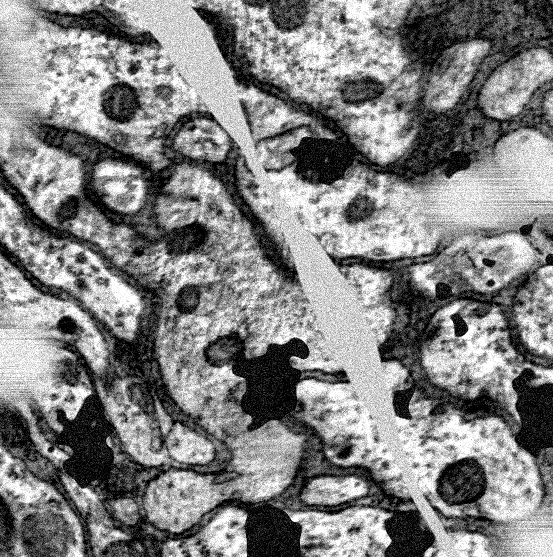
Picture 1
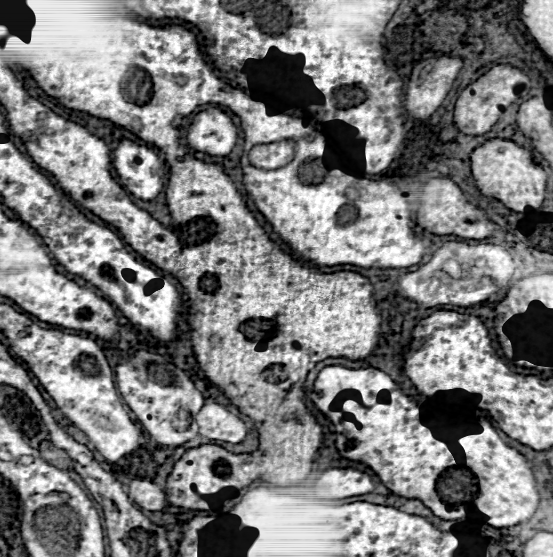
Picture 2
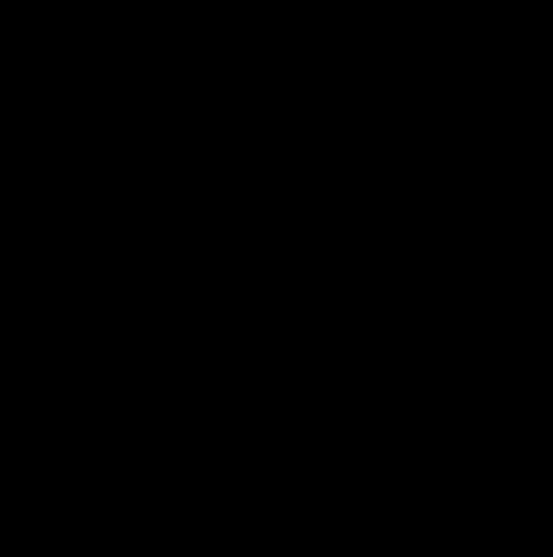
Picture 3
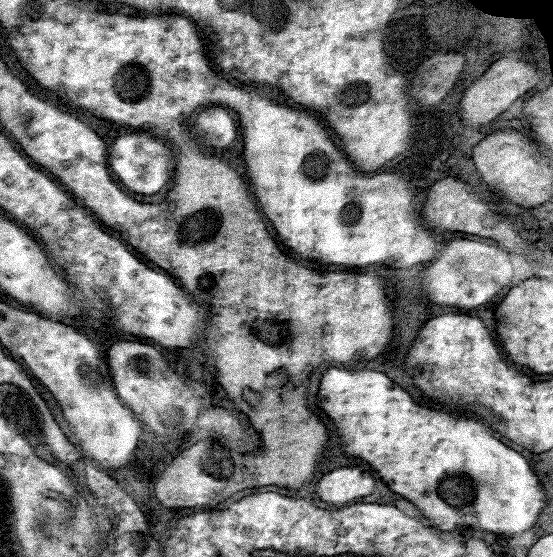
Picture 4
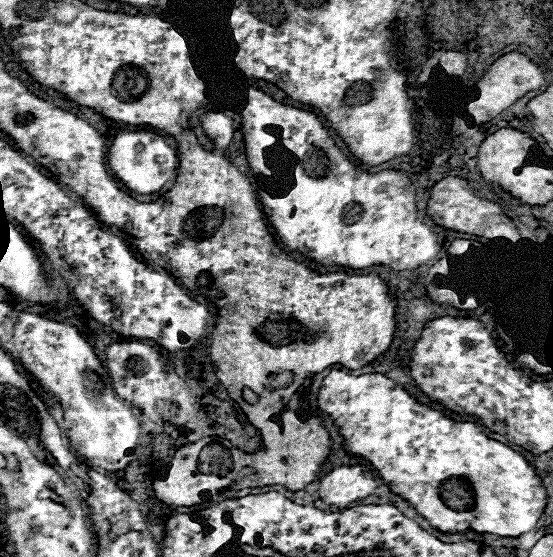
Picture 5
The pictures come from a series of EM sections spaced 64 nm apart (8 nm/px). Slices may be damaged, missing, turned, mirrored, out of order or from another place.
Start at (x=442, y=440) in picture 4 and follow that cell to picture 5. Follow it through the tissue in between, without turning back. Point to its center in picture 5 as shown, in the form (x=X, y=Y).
(x=415, y=450)

